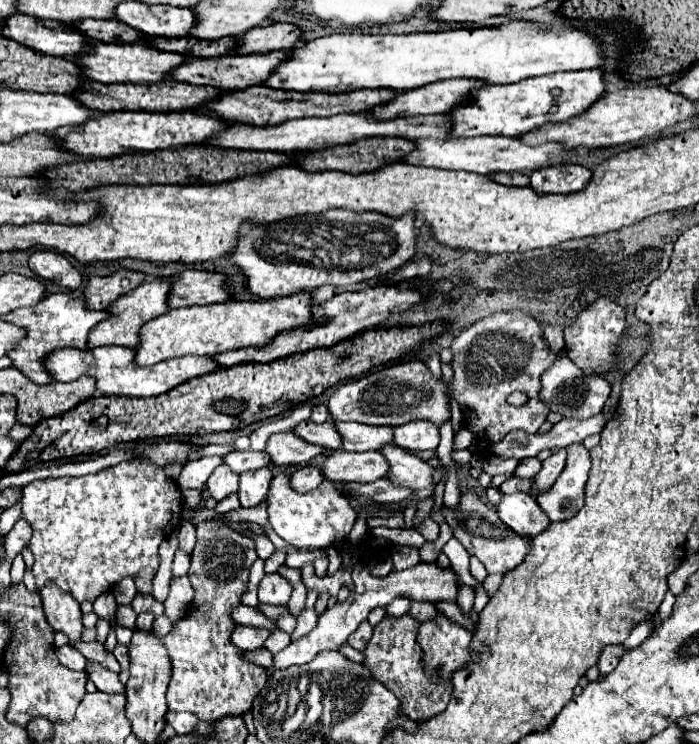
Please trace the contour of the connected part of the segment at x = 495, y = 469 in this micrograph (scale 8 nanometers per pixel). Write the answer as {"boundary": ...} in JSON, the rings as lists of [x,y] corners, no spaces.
{"boundary":[[[489,457],[485,463],[483,463],[483,469],[485,473],[489,475],[499,475],[499,473],[513,473],[517,469],[521,461],[519,459],[499,459],[499,457]]]}

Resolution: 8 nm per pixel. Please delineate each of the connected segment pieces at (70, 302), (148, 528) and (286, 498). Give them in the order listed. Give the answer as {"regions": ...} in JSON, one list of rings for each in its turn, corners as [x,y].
{"regions":[[[[51,293],[45,299],[41,299],[33,307],[23,307],[15,309],[7,315],[7,321],[25,329],[27,335],[23,341],[19,341],[7,357],[11,357],[13,367],[23,371],[33,383],[45,385],[51,383],[53,379],[43,367],[43,359],[53,351],[53,349],[63,349],[63,347],[73,347],[73,349],[83,349],[87,345],[87,333],[91,327],[95,327],[99,321],[107,319],[107,311],[87,311],[85,309],[85,299],[83,297],[71,297],[71,293]]],[[[121,461],[115,467],[101,469],[95,475],[43,479],[23,487],[21,517],[31,525],[33,535],[27,543],[35,557],[37,587],[55,583],[73,595],[75,601],[95,601],[101,593],[111,591],[123,577],[133,577],[139,595],[153,593],[153,577],[159,567],[159,545],[181,523],[181,491],[177,483],[153,463]]],[[[279,473],[273,477],[269,487],[269,521],[275,533],[293,547],[315,547],[325,549],[337,541],[343,541],[353,529],[357,515],[349,501],[339,495],[337,485],[323,481],[315,491],[297,493],[289,485],[289,475]]]]}

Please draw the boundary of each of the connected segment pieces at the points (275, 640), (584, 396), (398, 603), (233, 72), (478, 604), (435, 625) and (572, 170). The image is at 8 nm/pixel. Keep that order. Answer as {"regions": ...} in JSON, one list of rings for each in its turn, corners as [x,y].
{"regions":[[[[276,629],[271,632],[269,637],[265,641],[263,647],[267,649],[271,654],[275,655],[275,653],[278,653],[279,651],[287,647],[290,644],[290,642],[291,637],[288,633]]],[[[559,357],[555,365],[541,377],[543,389],[541,397],[551,407],[551,411],[561,413],[567,419],[589,419],[591,415],[597,415],[603,411],[603,405],[611,393],[611,385],[603,377],[591,377],[585,375],[569,357]]],[[[397,597],[397,599],[391,601],[389,607],[385,607],[385,611],[387,611],[389,617],[401,617],[401,615],[407,613],[409,607],[411,607],[411,601],[407,597]]],[[[271,51],[271,53],[257,53],[257,55],[223,55],[223,57],[207,57],[207,59],[193,59],[185,61],[181,67],[171,69],[171,79],[191,85],[207,85],[217,89],[247,89],[253,85],[263,83],[271,71],[287,57],[287,51]]],[[[473,583],[473,591],[475,591],[475,605],[473,607],[475,607],[475,611],[483,611],[483,607],[489,601],[489,595],[481,583]]],[[[443,615],[425,621],[419,627],[417,643],[423,651],[423,669],[427,679],[441,683],[443,679],[451,679],[455,669],[465,667],[471,659],[471,635],[473,633],[451,623]]],[[[555,165],[533,171],[531,189],[535,193],[573,193],[583,189],[591,179],[591,171],[581,165]]]]}

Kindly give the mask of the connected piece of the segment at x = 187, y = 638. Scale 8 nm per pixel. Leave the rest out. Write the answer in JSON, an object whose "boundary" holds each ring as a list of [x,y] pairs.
{"boundary":[[[201,521],[195,527],[197,527],[197,545],[191,553],[191,567],[189,567],[189,579],[193,583],[195,597],[191,601],[187,615],[175,623],[173,631],[167,637],[163,637],[163,643],[173,663],[173,675],[167,689],[167,705],[171,711],[189,711],[197,715],[199,721],[215,723],[229,715],[245,715],[251,709],[253,699],[267,681],[267,671],[259,665],[245,661],[241,657],[243,651],[239,651],[229,639],[231,631],[235,629],[235,623],[231,619],[231,609],[239,605],[239,599],[247,589],[249,569],[257,559],[257,553],[255,553],[255,543],[249,537],[229,529],[227,525],[219,525],[217,521]]]}

